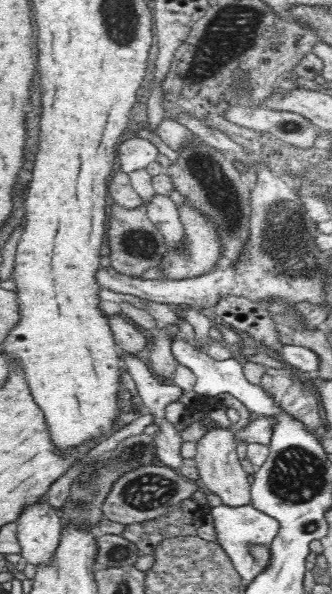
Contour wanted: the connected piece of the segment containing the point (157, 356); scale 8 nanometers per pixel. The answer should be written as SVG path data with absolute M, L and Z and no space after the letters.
M163 325L161 328L149 356L150 369L154 371L154 375L173 377L179 363L170 350L170 339L176 335L181 336L176 325Z

